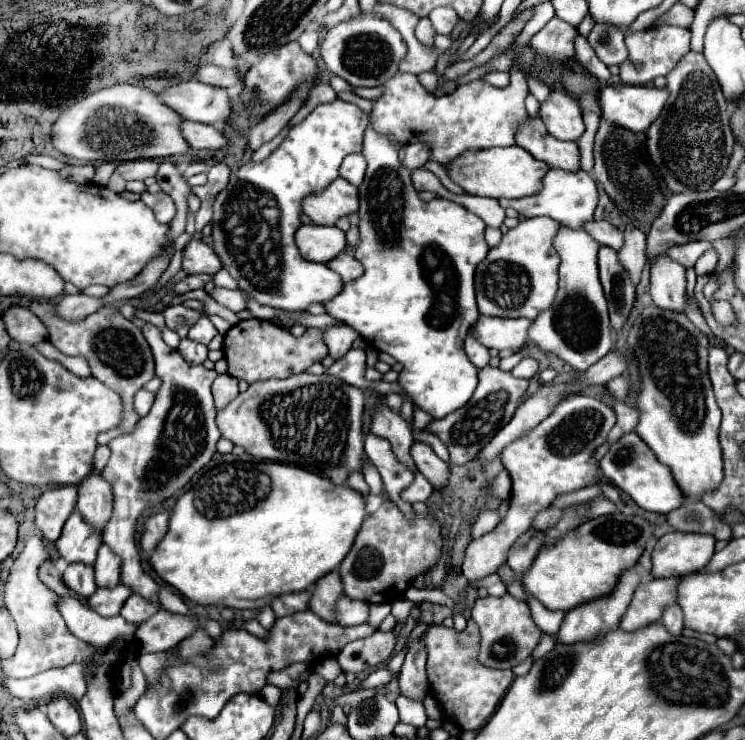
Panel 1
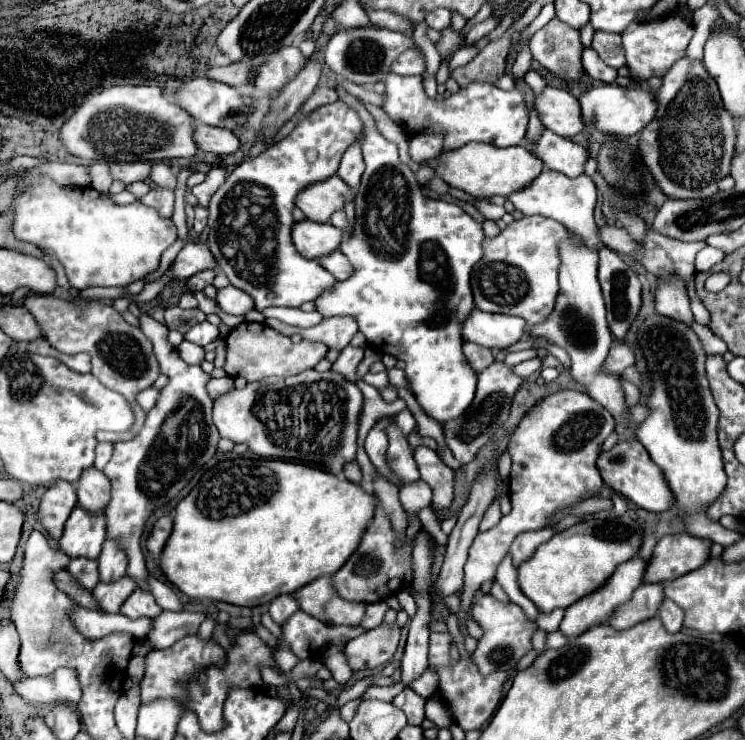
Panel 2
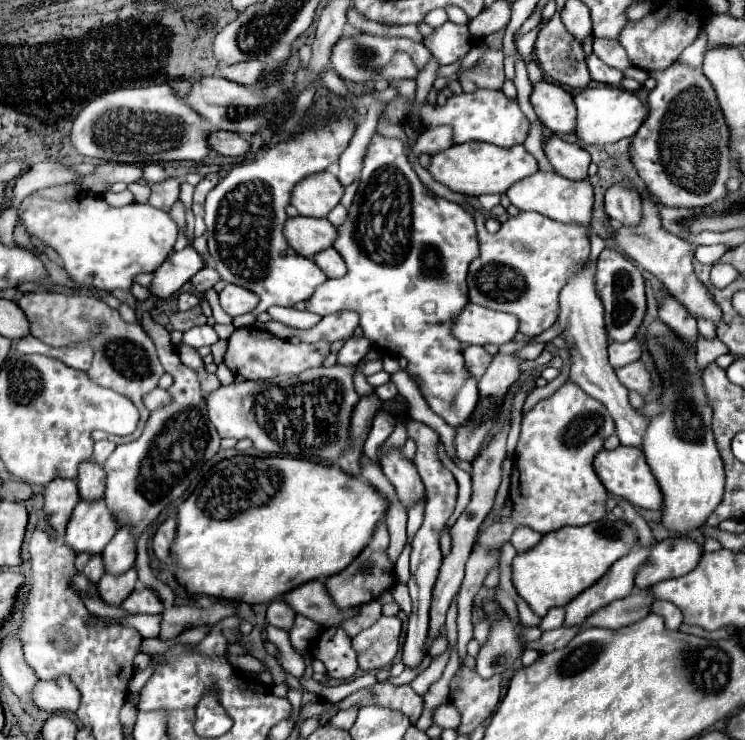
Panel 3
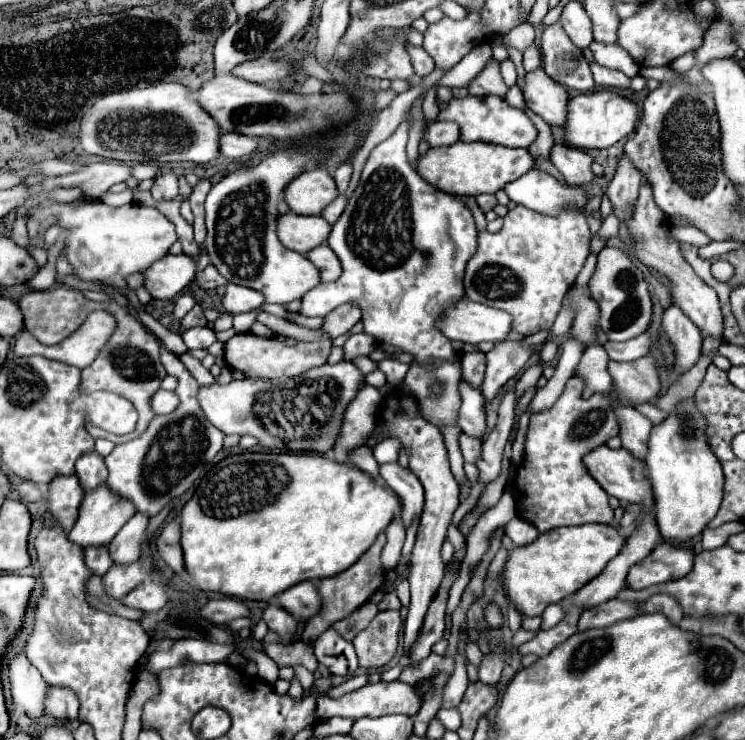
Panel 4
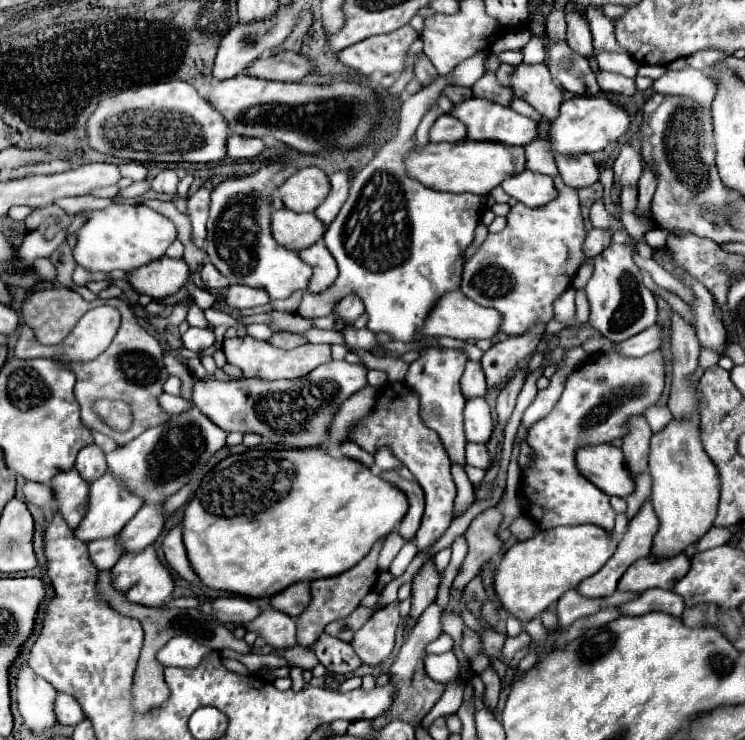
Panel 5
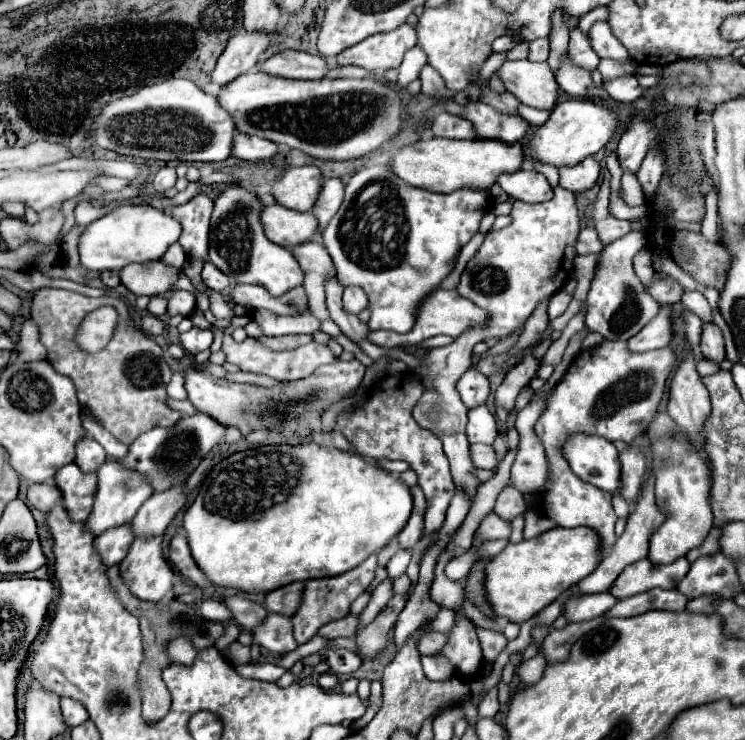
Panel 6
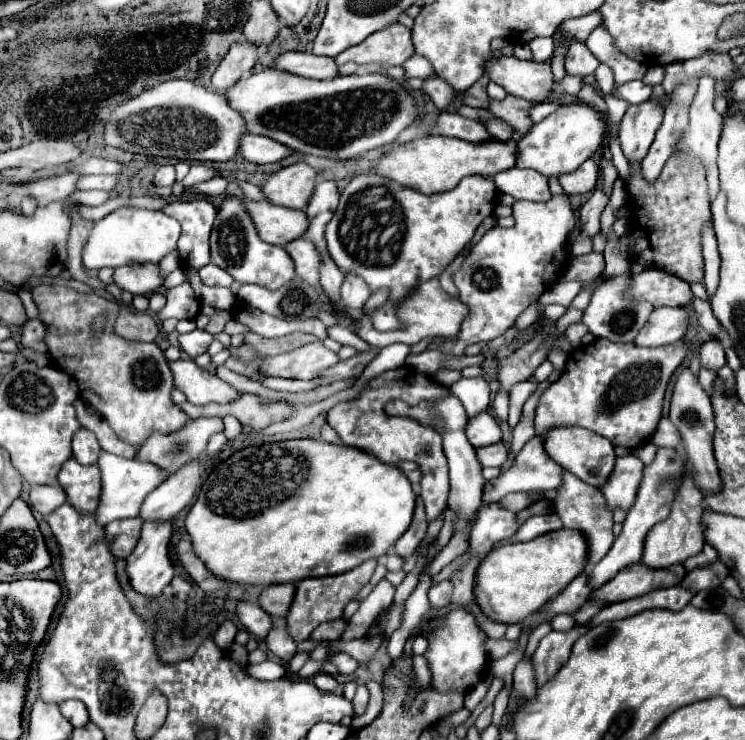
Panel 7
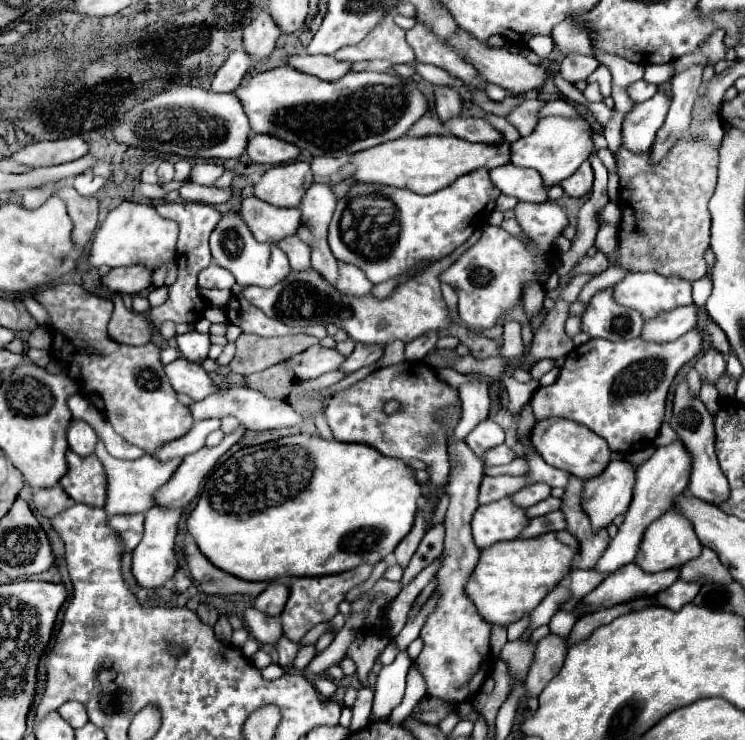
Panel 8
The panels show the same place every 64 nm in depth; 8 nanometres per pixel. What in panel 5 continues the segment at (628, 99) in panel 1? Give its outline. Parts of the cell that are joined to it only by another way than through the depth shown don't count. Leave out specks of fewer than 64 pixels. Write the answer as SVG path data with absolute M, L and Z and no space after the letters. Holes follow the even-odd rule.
M576 96L564 100L560 112L554 120L550 120L550 128L546 140L550 144L550 154L564 156L580 156L604 150L610 142L618 140L628 130L630 118L624 108L608 102L604 96Z

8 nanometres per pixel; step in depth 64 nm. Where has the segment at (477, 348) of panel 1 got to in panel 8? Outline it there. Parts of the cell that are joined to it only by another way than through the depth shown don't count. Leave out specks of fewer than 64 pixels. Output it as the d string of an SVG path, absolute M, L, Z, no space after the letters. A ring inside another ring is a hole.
M486 382L462 384L458 390L462 400L462 418L456 424L456 430L450 438L452 442L462 442L480 420L488 418L490 412L490 394Z

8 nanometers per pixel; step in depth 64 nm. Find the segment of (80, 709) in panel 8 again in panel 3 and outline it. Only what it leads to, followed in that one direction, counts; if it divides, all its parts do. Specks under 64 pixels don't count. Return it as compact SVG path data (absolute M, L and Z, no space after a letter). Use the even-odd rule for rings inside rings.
M66 676L52 682L40 680L34 690L34 702L40 710L50 714L58 714L58 712L74 714L80 704L80 692Z

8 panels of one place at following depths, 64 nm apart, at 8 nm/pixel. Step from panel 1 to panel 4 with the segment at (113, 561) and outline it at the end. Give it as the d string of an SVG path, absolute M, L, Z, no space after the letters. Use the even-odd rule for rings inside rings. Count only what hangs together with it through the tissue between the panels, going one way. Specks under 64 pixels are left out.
M136 512L124 524L124 528L112 540L112 544L108 544L108 550L110 550L110 556L114 558L114 562L130 564L140 558L142 544L150 542L150 538L152 538L152 532L148 532L148 524L150 524L150 516L140 514L140 512Z

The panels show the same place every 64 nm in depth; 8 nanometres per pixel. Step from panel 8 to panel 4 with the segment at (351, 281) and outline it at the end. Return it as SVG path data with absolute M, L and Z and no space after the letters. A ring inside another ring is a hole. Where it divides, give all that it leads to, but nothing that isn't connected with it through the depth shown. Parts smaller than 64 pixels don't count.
M354 302L352 304L344 304L344 306L338 306L336 310L332 310L326 318L324 318L324 326L322 330L330 334L330 338L338 338L342 334L348 334L350 328L362 318L360 314L360 306L356 306Z

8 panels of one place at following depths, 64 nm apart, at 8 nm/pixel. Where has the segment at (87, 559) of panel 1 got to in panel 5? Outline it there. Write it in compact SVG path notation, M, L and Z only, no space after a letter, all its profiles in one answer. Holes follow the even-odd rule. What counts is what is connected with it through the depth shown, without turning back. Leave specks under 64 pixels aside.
M110 470L106 474L102 474L96 482L92 482L90 486L90 504L88 504L88 512L84 516L84 520L80 522L80 526L76 528L76 536L84 542L92 542L98 538L108 538L114 536L116 532L120 532L128 520L142 508L144 500L138 494L128 492L128 488L124 488L124 482L118 482L118 478L110 478Z

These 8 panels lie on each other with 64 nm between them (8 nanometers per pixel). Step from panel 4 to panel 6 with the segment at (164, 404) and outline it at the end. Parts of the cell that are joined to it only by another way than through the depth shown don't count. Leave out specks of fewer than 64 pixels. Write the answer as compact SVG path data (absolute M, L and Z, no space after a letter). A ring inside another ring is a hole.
M168 398L168 406L172 406L174 410L180 410L184 416L198 412L198 410L192 406L190 400L172 400L172 398Z

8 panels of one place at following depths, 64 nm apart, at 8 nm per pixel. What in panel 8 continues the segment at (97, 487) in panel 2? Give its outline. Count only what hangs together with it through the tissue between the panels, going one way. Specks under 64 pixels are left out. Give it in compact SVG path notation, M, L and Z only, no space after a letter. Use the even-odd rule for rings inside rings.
M72 420L72 422L68 424L66 436L68 436L70 448L72 448L76 454L80 454L80 456L88 456L88 454L92 454L94 448L96 448L96 432L94 432L92 426L88 426L86 422Z

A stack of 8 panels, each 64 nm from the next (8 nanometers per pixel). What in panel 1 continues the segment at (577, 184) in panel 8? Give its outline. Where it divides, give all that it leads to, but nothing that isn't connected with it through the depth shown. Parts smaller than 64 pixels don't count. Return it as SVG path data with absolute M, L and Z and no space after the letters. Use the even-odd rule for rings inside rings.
M528 118L516 132L516 144L528 150L534 158L546 162L550 168L580 170L580 148L576 142L558 140L548 134L540 118Z

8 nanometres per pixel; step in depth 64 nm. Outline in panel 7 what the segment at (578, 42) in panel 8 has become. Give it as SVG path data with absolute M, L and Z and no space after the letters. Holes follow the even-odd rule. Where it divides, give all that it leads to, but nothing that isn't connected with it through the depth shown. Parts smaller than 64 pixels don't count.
M592 12L588 16L582 16L578 20L566 20L562 26L560 26L560 32L558 36L564 38L564 42L572 42L572 40L578 40L578 42L586 42L586 38L590 36L590 32L600 24L600 14L598 12Z

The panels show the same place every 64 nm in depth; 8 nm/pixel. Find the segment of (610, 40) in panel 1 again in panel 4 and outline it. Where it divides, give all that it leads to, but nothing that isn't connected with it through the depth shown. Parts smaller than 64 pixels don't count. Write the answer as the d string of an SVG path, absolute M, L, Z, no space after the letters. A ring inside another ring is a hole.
M592 42L590 50L594 54L594 60L600 66L606 66L606 68L612 68L612 70L620 70L628 78L634 78L638 74L638 64L618 44L598 44L598 42Z

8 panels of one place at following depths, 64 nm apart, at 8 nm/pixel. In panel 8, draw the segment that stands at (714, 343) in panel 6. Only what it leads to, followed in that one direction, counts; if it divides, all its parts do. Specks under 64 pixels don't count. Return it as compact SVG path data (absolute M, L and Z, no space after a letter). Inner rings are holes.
M708 350L702 358L698 358L696 366L694 366L700 374L700 380L708 382L708 384L716 384L718 378L726 372L726 360L720 352L716 350Z

